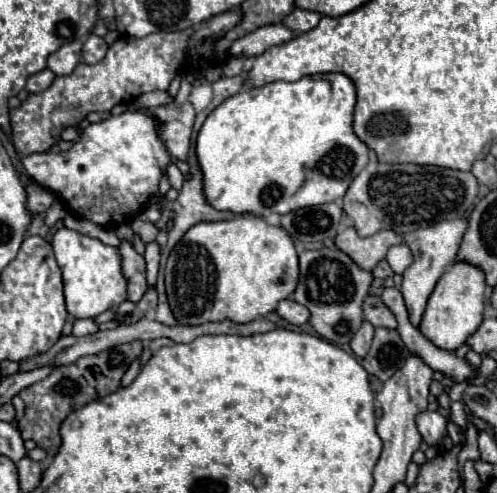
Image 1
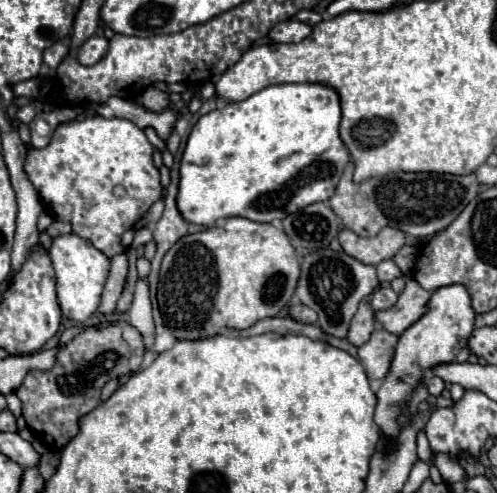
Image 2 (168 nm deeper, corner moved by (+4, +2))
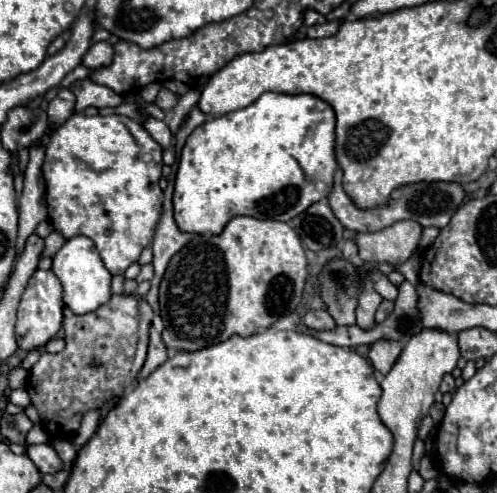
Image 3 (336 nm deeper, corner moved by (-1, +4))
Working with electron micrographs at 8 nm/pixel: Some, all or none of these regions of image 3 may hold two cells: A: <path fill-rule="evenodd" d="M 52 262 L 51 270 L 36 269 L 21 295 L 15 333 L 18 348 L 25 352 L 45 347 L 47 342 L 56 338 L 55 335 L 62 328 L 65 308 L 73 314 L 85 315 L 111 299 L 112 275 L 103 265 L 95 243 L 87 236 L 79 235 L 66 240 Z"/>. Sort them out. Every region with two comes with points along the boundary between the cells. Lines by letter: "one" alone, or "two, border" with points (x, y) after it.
A: two, border (52, 270), (60, 283), (62, 290), (61, 299), (65, 307)

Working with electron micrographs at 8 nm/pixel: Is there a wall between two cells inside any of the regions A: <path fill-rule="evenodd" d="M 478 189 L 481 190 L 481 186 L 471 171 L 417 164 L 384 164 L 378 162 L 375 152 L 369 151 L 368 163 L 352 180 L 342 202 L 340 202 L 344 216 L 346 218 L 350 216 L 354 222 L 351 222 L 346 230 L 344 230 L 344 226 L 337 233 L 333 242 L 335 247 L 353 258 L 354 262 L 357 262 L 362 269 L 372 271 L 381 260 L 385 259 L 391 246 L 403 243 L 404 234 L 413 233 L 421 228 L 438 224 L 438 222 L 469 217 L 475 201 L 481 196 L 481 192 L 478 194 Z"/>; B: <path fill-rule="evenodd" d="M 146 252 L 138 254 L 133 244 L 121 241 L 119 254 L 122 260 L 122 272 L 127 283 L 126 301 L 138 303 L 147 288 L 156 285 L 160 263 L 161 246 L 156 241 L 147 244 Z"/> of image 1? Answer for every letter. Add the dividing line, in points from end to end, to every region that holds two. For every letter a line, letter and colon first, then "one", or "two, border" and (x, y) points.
A: two, border (351, 224), (364, 237), (380, 229), (387, 228), (393, 229), (402, 235)
B: two, border (143, 256), (145, 272), (147, 287)

